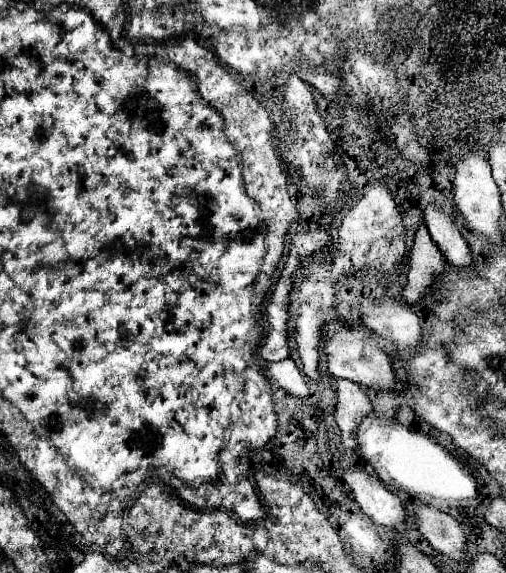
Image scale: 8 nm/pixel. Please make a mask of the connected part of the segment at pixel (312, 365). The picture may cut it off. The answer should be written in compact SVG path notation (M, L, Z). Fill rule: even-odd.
M299 264L301 270L297 270L297 276L293 278L293 290L289 296L289 304L293 306L293 316L295 316L295 328L293 328L293 336L297 342L297 352L299 358L303 362L303 372L311 378L311 380L319 380L319 346L321 346L321 328L325 322L335 318L335 290L331 290L337 280L317 280L317 276L305 274L307 270ZM325 288L325 292L323 292ZM325 294L325 296L323 296Z

